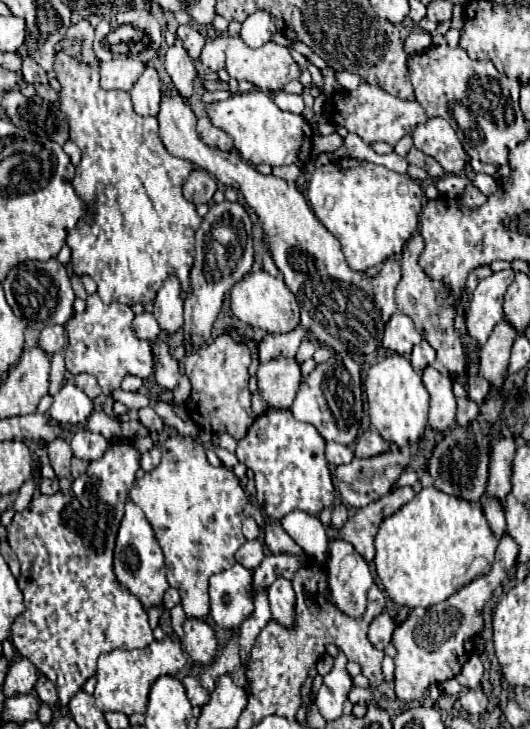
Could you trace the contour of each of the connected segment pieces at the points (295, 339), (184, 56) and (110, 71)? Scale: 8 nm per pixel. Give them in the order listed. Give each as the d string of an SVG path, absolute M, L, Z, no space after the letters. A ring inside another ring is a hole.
M298 326L296 330L292 330L288 334L268 334L258 344L260 364L264 364L268 360L282 358L282 354L284 354L284 358L292 358L298 352L298 346L300 346L304 336L306 336L306 330L302 326Z
M176 38L176 44L168 48L164 64L166 64L166 72L170 74L172 84L178 90L178 94L184 100L190 100L194 94L194 80L198 78L198 72L196 72L194 60L188 56L186 48L180 44L178 38Z
M124 58L124 60L110 60L110 62L102 62L100 64L100 86L104 90L130 90L134 86L134 82L140 78L140 74L144 72L144 64L132 58Z

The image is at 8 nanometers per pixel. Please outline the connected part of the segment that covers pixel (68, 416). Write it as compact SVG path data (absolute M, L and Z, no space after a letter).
M64 384L50 406L50 416L60 424L84 424L92 412L92 400L74 384Z

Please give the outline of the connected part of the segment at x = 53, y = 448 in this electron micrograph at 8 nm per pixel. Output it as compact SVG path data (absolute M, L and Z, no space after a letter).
M56 438L48 444L48 456L50 456L50 464L56 472L56 478L70 478L72 450L64 438Z

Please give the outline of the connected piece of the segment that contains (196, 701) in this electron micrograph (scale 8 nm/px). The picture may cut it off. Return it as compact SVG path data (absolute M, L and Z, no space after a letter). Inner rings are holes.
M186 676L186 678L182 680L182 684L184 684L184 688L186 688L186 694L188 694L192 706L204 706L204 704L208 702L210 694L200 686L200 682L198 682L194 676Z

